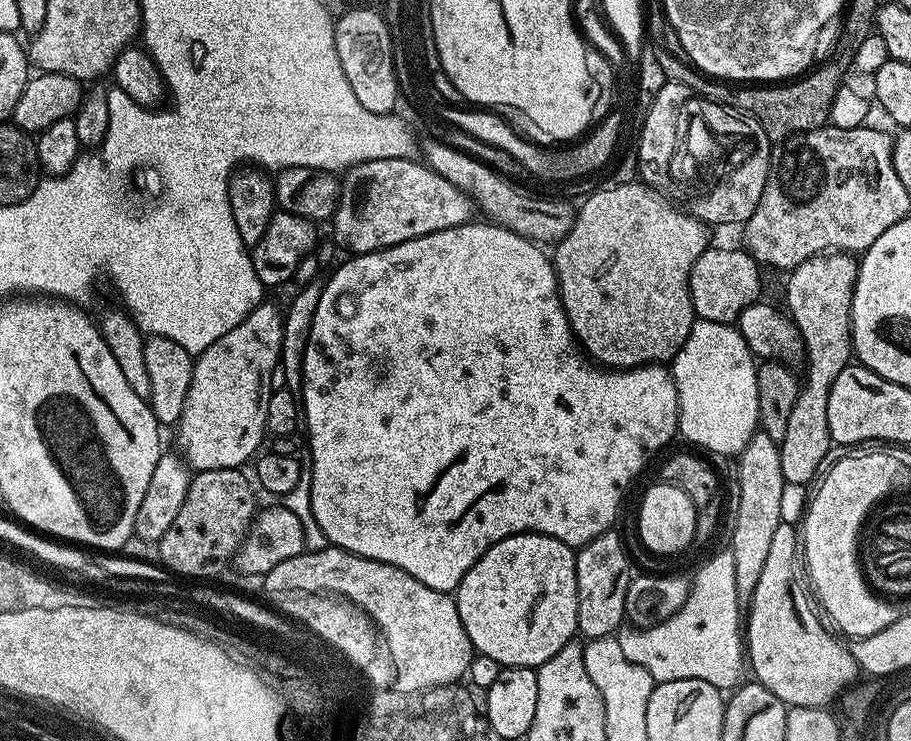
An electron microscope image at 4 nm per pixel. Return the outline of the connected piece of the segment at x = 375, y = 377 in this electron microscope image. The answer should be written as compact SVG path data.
M483 223L459 224L453 228L431 232L422 238L407 240L398 246L390 246L377 252L362 252L353 255L347 264L335 269L331 273L333 276L326 280L323 285L320 301L317 309L314 310L311 343L305 350L302 361L302 367L304 367L302 416L306 421L306 432L308 428L308 444L312 447L312 489L310 489L312 513L318 526L322 526L322 534L326 534L329 545L347 552L354 552L358 556L365 556L371 560L386 562L390 566L398 566L402 570L406 570L406 574L418 578L418 582L422 582L439 592L449 594L455 593L456 587L459 586L466 574L466 570L470 570L470 566L474 566L474 562L478 562L478 558L482 558L482 554L486 554L486 550L490 550L490 546L494 546L511 536L517 536L523 532L540 532L543 536L558 538L573 550L579 550L594 538L609 531L615 525L612 523L615 522L616 515L620 512L624 491L631 486L632 479L647 466L648 459L659 448L664 448L671 442L672 435L675 437L680 427L680 399L671 371L660 362L649 362L639 366L628 366L623 370L613 370L611 367L601 366L589 359L585 349L581 347L576 336L572 333L571 322L568 320L567 310L564 308L558 287L556 265L550 259L549 253L547 256L544 253L547 251L541 245L532 244L526 238L500 227L499 224Z

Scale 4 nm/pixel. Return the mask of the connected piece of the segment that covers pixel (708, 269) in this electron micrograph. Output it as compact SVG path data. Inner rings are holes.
M708 247L690 270L688 289L693 313L699 319L710 322L732 324L739 321L741 314L761 299L760 272L762 273L761 265L743 247Z

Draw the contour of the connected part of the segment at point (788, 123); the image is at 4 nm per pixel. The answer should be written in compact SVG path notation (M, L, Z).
M844 16L842 28L844 33L836 44L836 53L825 62L824 68L813 67L799 78L787 81L792 87L792 92L780 92L780 82L776 82L771 86L754 87L754 94L746 94L746 86L744 86L744 94L737 96L727 83L717 82L713 77L705 76L699 68L693 66L687 59L681 58L677 53L660 46L656 48L656 54L666 81L685 84L697 97L703 97L714 103L725 106L735 105L744 114L754 108L760 114L757 122L768 135L768 139L772 142L783 142L795 132L809 132L815 128L825 127L829 123L828 115L832 109L832 103L838 90L845 83L844 75L847 74L848 68L850 72L855 65L856 51L862 46L862 42L866 42L866 38L874 32L874 28L868 25L868 16L852 16L852 20Z

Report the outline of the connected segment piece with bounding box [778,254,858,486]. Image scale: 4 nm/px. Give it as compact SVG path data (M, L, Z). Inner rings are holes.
M852 254L811 256L791 269L786 311L804 339L806 362L811 365L808 388L816 396L801 394L798 397L790 414L790 423L786 426L786 438L778 442L785 484L811 485L821 471L820 463L829 459L828 448L833 447L833 442L828 425L828 392L832 389L834 378L838 378L840 371L854 360L852 299L856 290L857 271L858 260Z

